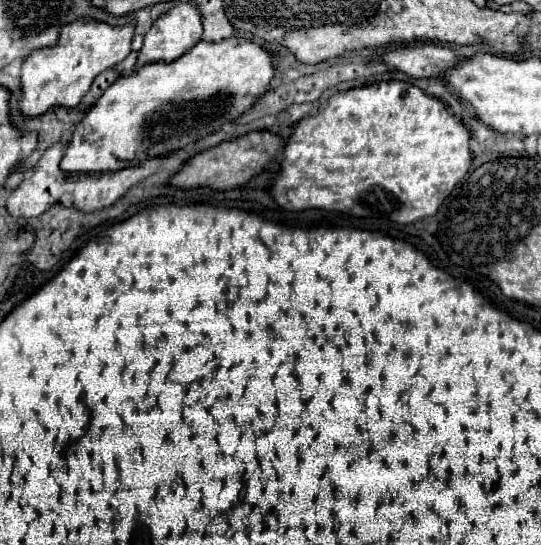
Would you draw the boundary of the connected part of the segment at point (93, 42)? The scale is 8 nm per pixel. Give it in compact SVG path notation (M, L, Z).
M80 17L64 25L60 41L54 49L40 49L40 53L30 55L22 65L22 99L20 111L24 115L42 115L52 107L76 107L80 99L88 93L94 77L102 71L118 65L132 51L132 37L136 33L134 23L122 27L112 27L104 21Z

